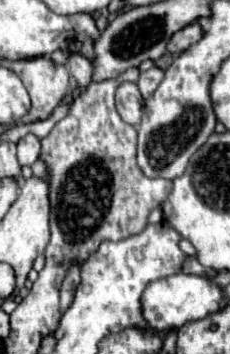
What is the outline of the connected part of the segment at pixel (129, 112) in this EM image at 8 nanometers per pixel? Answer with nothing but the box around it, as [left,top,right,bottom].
[116,83,144,125]

